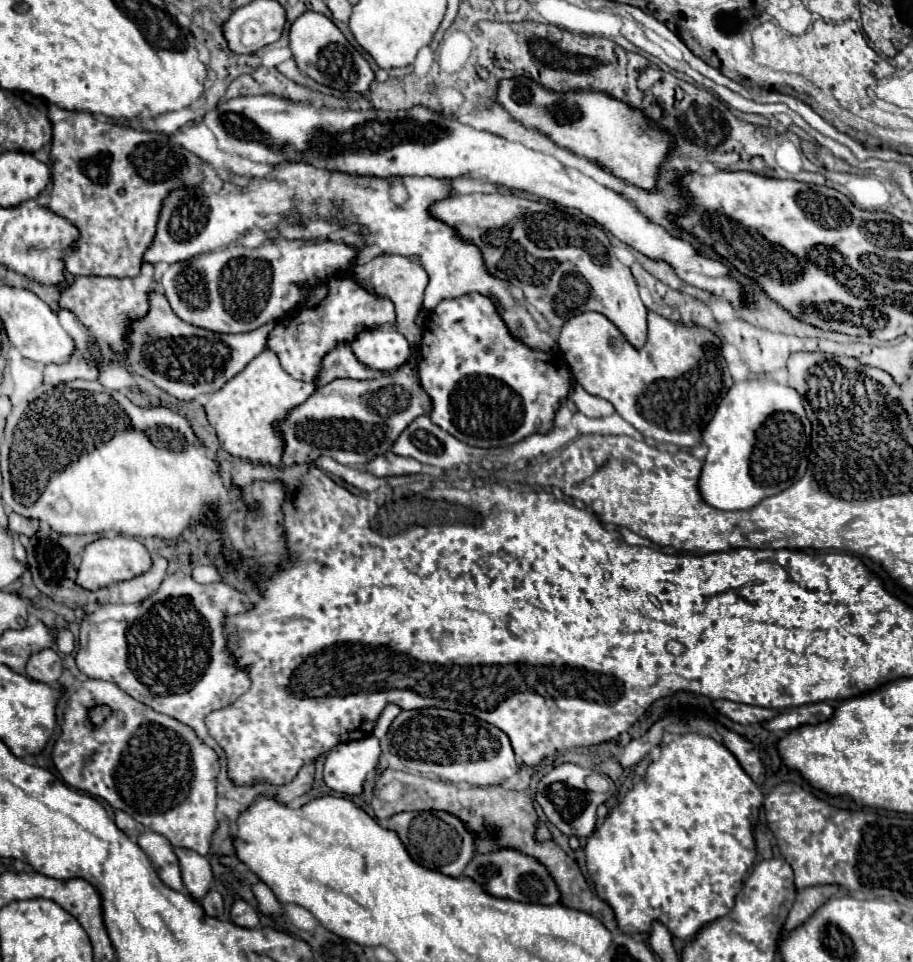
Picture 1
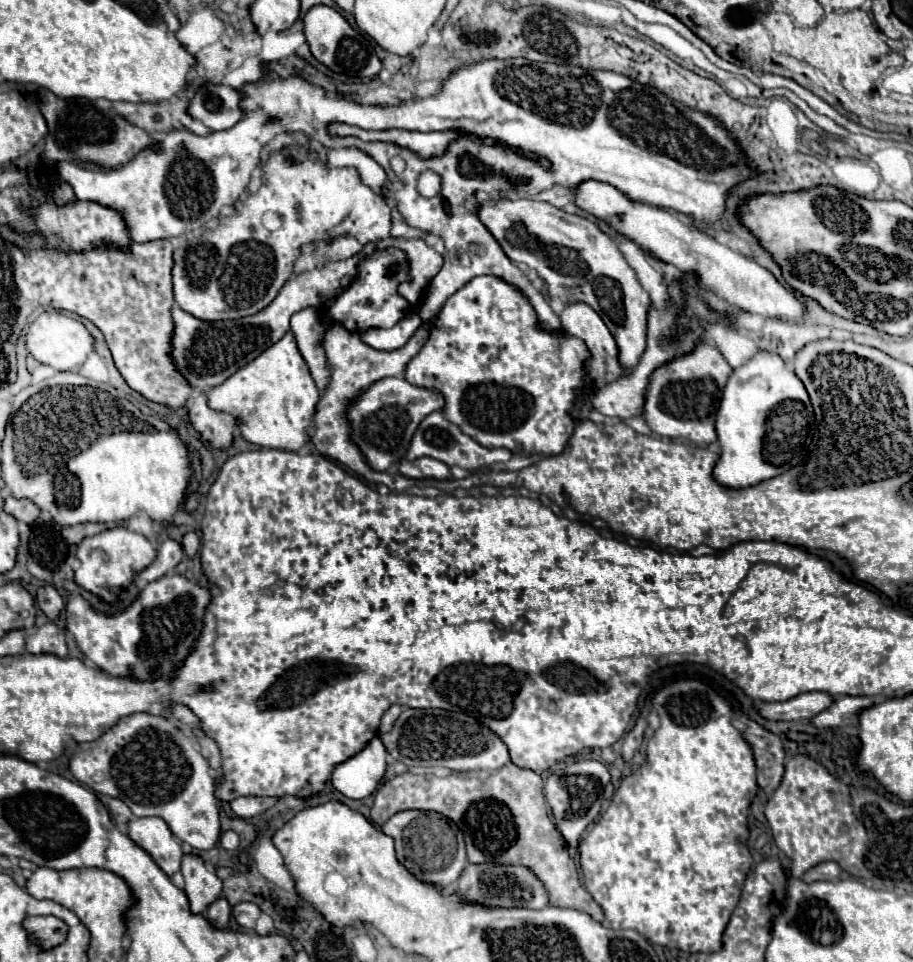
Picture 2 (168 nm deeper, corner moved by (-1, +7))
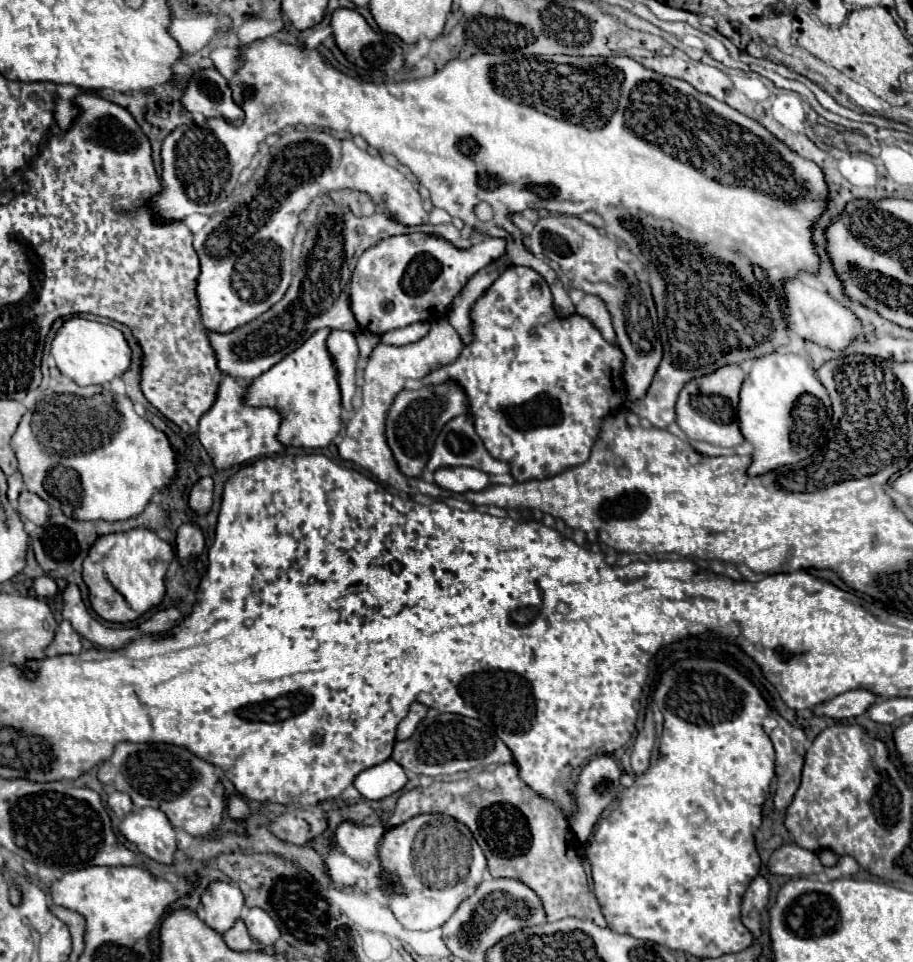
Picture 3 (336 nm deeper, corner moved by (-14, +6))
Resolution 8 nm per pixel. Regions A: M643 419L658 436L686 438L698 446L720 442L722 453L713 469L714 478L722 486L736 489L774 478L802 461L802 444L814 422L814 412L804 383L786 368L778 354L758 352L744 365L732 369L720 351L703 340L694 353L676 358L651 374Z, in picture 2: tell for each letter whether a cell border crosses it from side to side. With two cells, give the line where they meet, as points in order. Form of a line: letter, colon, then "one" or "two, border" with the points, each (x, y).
A: two, border (732, 369), (725, 381), (715, 414), (714, 426), (718, 440)

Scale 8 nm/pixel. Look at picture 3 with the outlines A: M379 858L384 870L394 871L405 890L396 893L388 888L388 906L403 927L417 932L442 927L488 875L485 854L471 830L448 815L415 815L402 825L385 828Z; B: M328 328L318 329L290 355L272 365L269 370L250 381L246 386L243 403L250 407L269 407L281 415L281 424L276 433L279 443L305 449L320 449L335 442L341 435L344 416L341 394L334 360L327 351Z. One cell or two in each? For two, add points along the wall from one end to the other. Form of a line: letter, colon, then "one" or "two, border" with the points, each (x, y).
A: one
B: one

